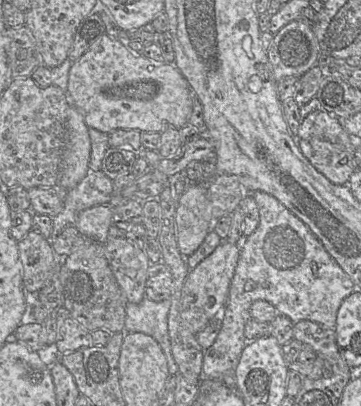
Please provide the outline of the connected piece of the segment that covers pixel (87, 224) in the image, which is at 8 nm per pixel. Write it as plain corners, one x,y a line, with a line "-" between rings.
103,204
80,212
77,219
77,229
80,235
104,244
109,238
112,209
113,207
109,204

